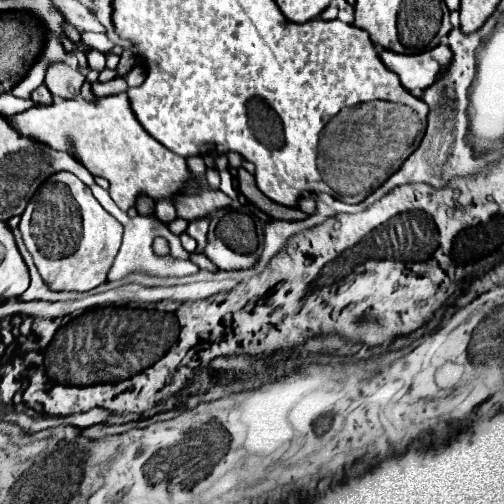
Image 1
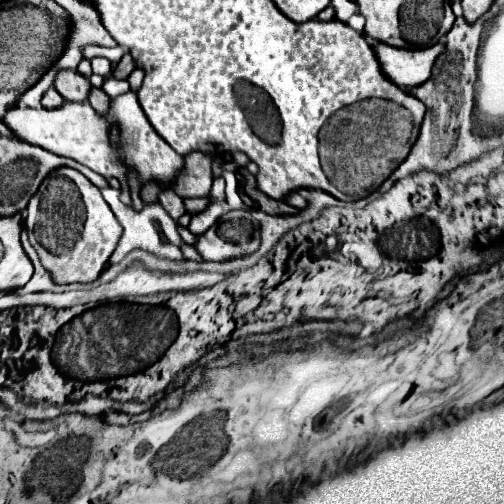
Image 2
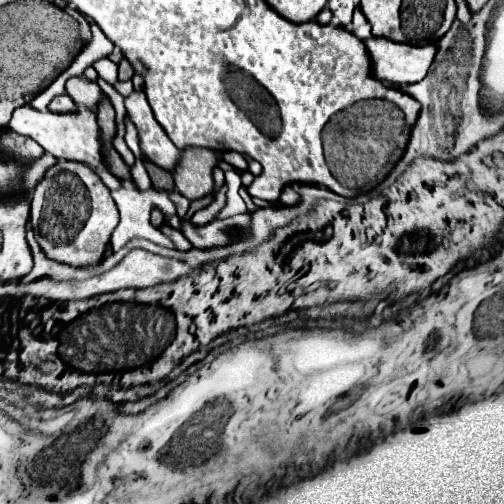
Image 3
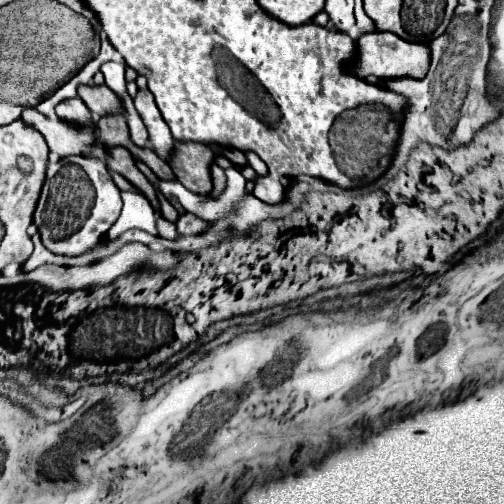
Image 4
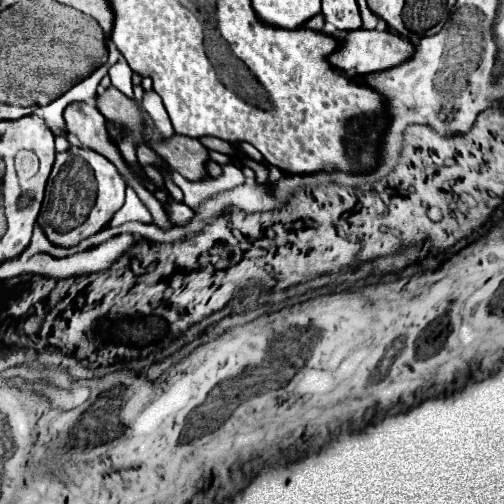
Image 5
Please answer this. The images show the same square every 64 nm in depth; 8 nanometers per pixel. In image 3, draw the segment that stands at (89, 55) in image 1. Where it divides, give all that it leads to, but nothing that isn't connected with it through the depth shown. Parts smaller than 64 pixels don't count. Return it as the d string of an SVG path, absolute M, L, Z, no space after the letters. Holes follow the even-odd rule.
M100 58L94 62L94 70L98 72L100 78L104 78L108 84L114 84L118 80L118 66L108 60L108 58Z

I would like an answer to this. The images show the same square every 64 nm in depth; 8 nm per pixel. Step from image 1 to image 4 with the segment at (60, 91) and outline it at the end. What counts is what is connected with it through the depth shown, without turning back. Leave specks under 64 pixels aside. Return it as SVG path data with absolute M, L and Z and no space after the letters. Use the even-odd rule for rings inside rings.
M104 84L100 86L78 86L78 98L86 104L92 118L98 120L104 114L112 112L124 112L122 104L118 102L118 96Z

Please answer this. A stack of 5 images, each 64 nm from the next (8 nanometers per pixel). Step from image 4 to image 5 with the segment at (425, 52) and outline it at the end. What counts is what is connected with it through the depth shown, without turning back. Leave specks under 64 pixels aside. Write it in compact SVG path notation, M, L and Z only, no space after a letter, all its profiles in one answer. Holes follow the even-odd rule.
M352 30L344 36L338 52L334 52L330 56L332 66L340 68L342 72L350 74L350 76L366 76L372 72L382 72L382 70L390 70L396 68L400 64L404 64L406 60L410 60L416 54L416 46L412 42L408 42L406 38L400 38L394 32L388 30Z

